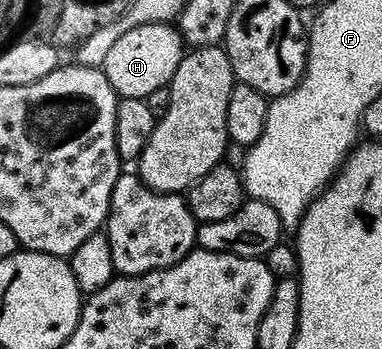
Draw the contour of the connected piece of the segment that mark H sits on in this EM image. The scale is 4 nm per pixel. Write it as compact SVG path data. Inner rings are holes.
M167 22L142 24L121 34L121 38L117 38L113 46L109 46L109 54L105 54L105 62L101 69L119 98L128 96L142 100L153 94L153 90L170 85L183 55L185 45L178 27Z

